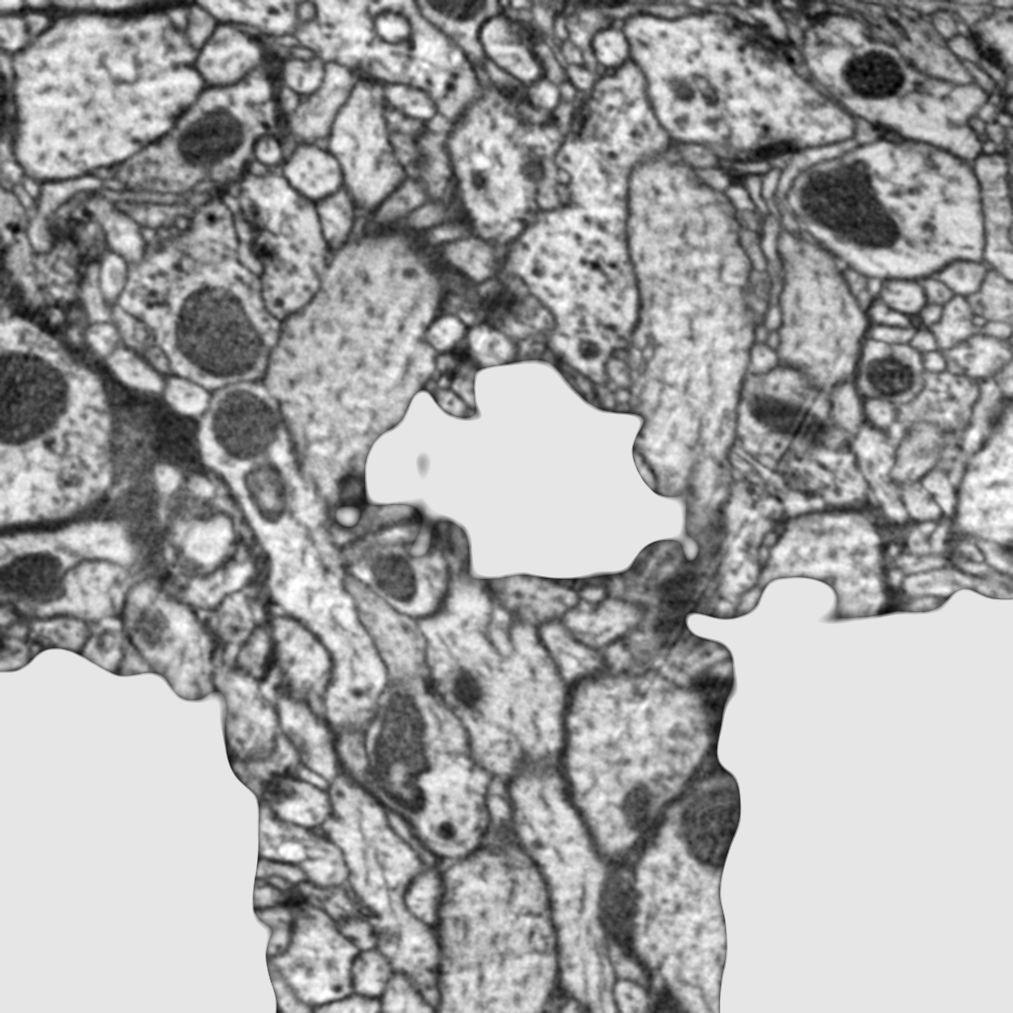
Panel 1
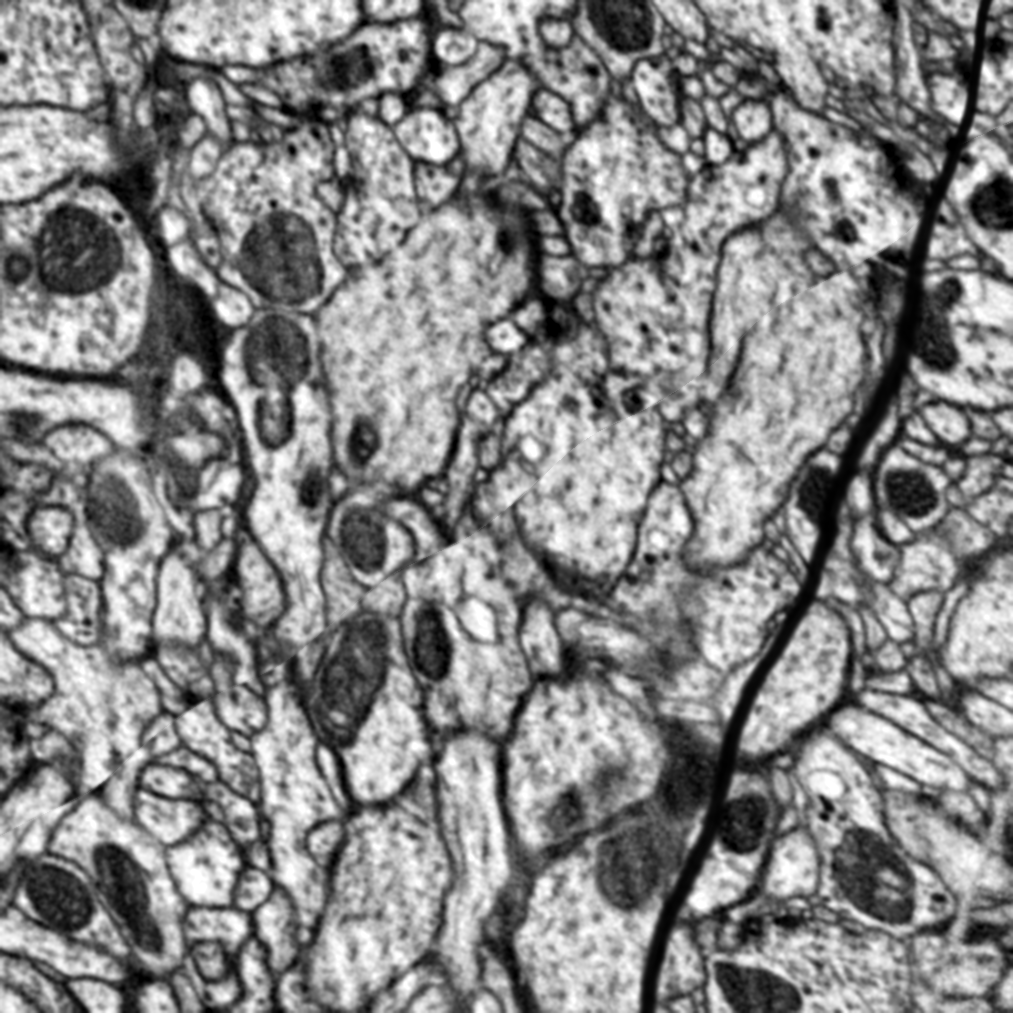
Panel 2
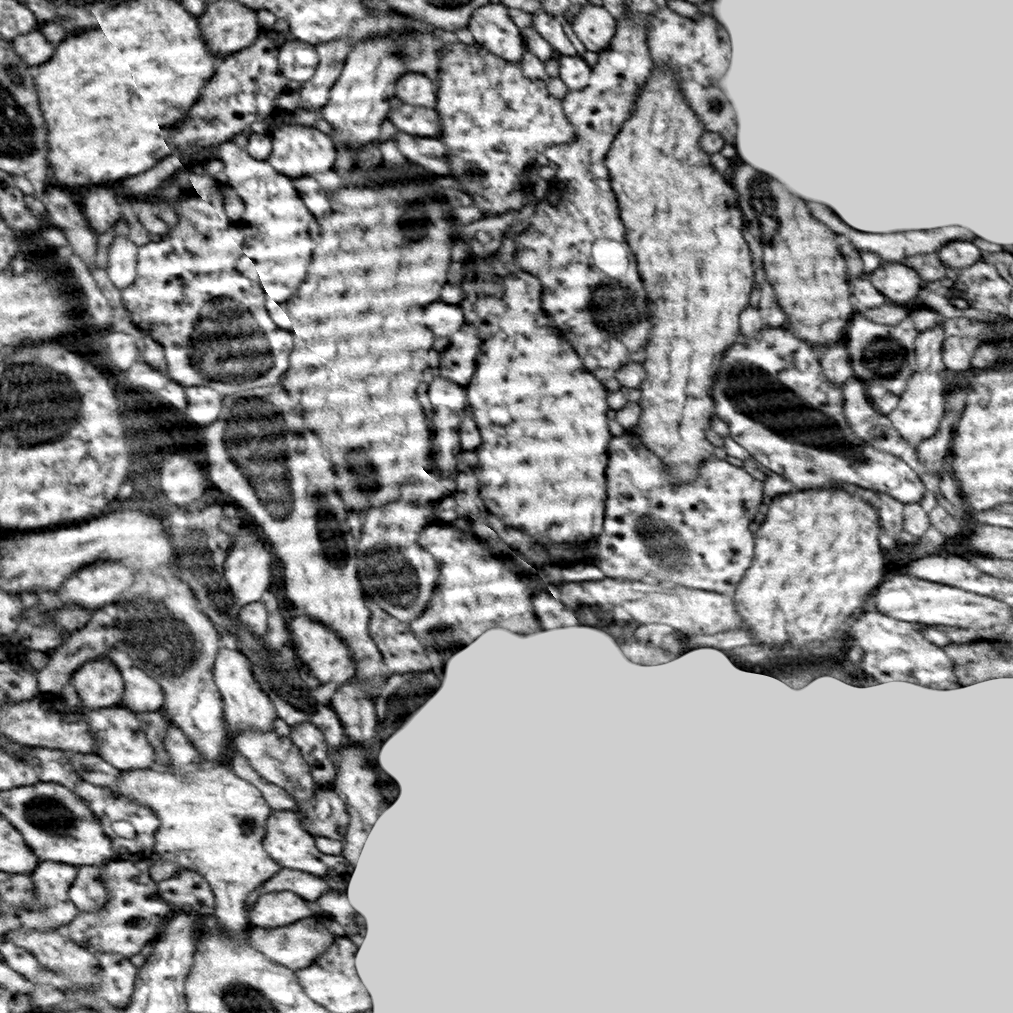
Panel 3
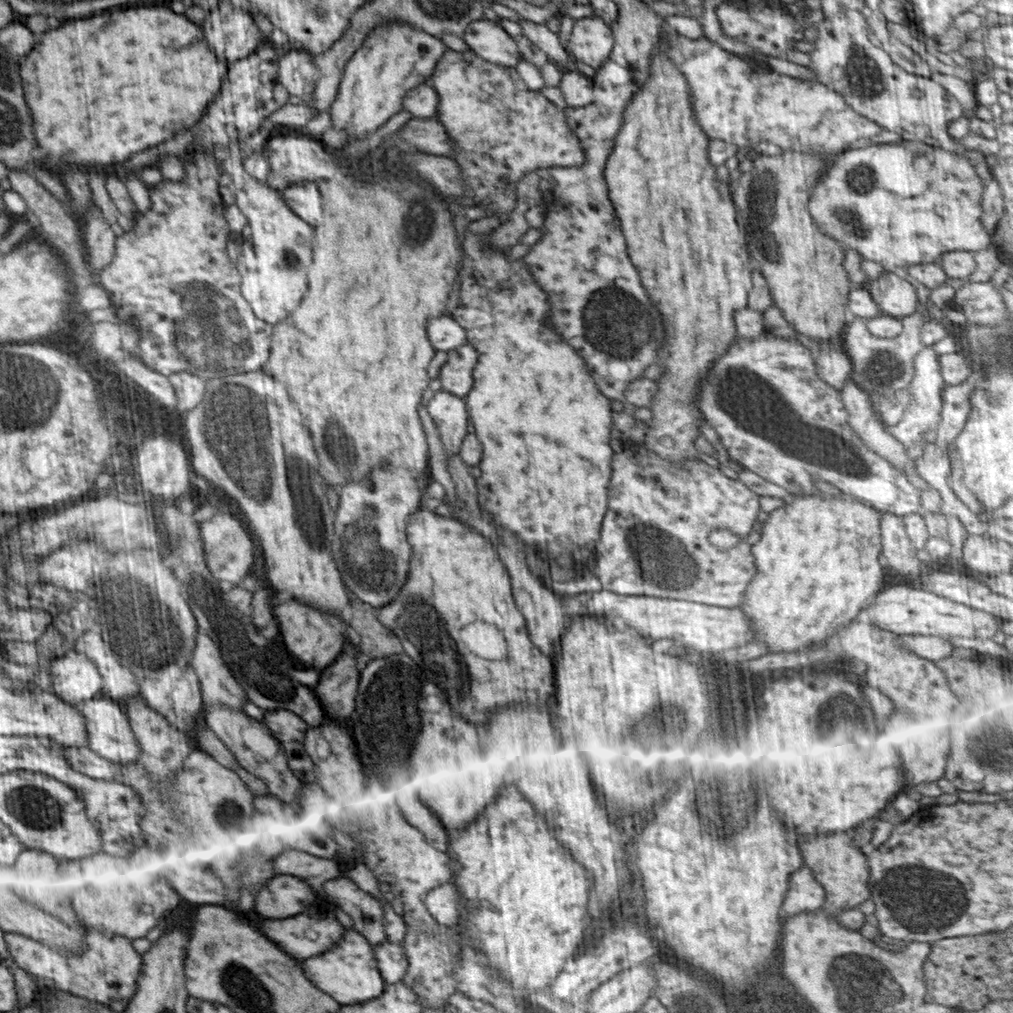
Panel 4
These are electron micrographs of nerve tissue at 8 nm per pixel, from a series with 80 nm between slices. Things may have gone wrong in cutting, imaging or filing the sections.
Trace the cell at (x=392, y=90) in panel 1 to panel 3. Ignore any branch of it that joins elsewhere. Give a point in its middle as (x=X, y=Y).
(x=415, y=90)

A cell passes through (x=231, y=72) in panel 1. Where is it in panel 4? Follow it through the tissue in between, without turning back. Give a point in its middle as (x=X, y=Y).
(x=231, y=34)

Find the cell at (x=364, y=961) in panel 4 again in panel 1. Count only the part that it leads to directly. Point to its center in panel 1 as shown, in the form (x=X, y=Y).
(x=317, y=966)

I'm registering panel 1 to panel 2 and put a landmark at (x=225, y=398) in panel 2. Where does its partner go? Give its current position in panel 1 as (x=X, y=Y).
(x=213, y=483)

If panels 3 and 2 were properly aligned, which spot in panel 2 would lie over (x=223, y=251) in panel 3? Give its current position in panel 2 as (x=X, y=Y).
(x=308, y=169)

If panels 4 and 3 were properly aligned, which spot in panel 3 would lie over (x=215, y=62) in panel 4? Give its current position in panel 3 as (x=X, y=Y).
(x=216, y=48)

